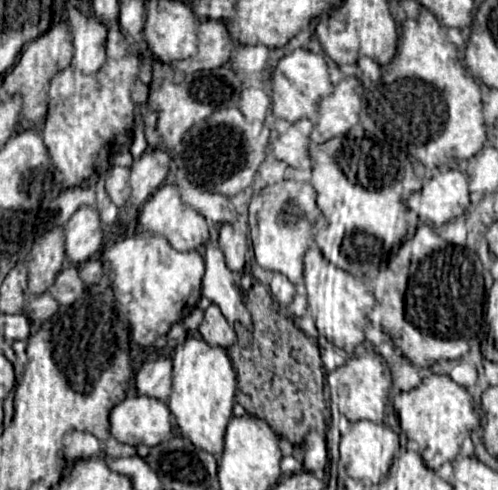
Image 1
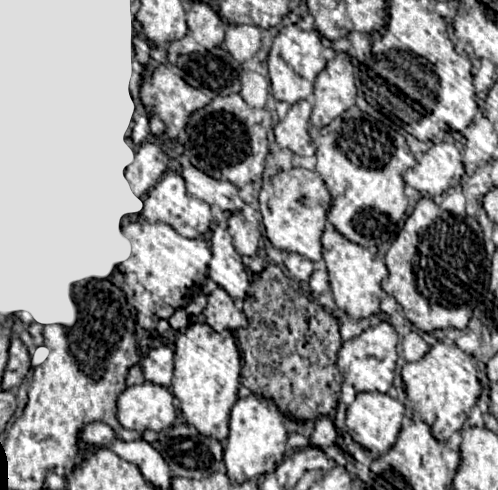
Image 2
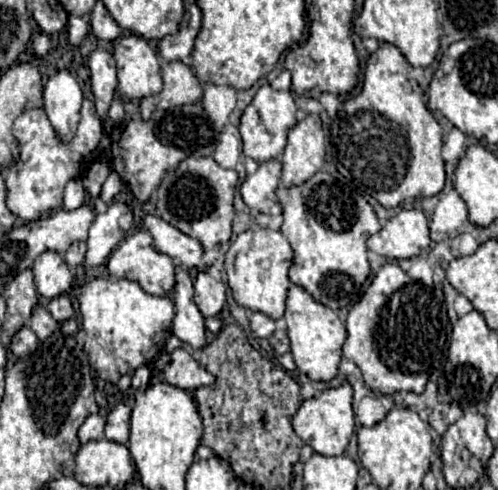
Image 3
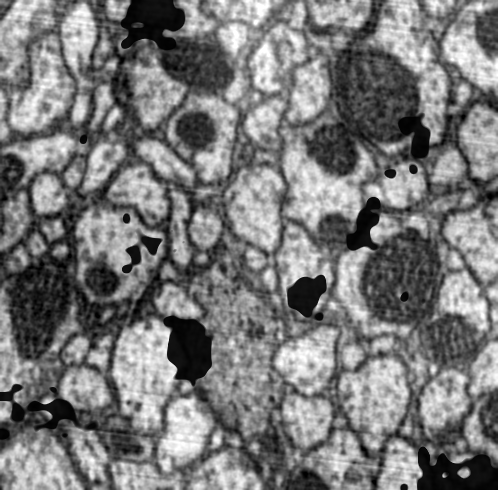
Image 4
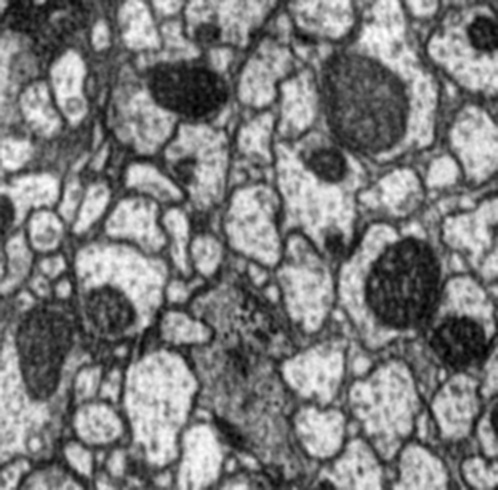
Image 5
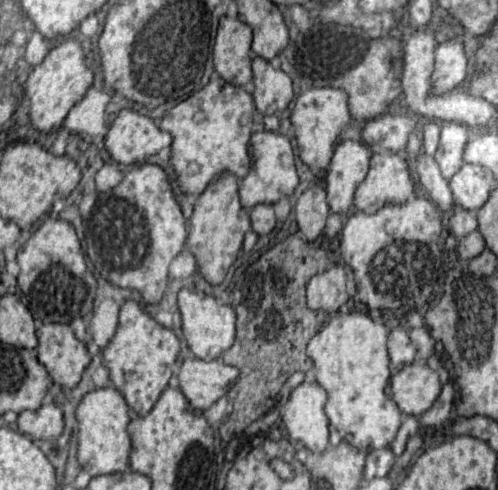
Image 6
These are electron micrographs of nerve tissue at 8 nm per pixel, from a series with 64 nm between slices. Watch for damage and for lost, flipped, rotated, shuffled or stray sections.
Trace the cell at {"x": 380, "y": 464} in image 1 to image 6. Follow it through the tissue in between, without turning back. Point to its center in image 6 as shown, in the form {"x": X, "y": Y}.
{"x": 202, "y": 383}

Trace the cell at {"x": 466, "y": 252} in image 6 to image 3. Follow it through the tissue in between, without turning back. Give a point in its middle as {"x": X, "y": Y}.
{"x": 41, "y": 323}

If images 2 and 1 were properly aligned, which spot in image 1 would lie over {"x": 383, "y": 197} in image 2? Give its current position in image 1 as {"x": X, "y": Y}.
{"x": 377, "y": 218}

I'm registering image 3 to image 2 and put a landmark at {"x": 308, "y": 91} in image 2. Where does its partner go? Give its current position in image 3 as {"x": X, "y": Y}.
{"x": 281, "y": 153}

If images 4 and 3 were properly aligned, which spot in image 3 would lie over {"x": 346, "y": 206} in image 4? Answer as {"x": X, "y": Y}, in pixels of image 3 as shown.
{"x": 347, "y": 260}

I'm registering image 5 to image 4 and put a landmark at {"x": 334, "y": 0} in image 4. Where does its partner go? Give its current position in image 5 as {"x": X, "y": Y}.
{"x": 320, "y": 14}

